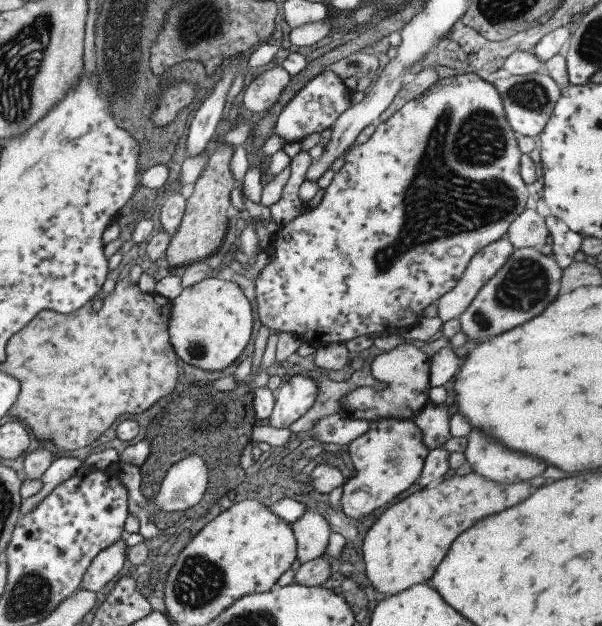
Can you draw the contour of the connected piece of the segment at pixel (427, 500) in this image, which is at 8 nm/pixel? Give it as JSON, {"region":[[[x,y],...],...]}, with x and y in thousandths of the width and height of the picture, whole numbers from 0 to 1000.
{"region":[[[787,754],[762,760],[749,756],[724,780],[706,780],[688,786],[684,792],[648,807],[615,842],[603,863],[603,893],[606,911],[621,939],[641,952],[653,950],[681,939],[698,930],[711,930],[721,917],[724,904],[738,895],[748,869],[767,853],[774,843],[791,837],[794,831],[827,821],[880,792],[880,770],[850,773],[821,770]]]}

